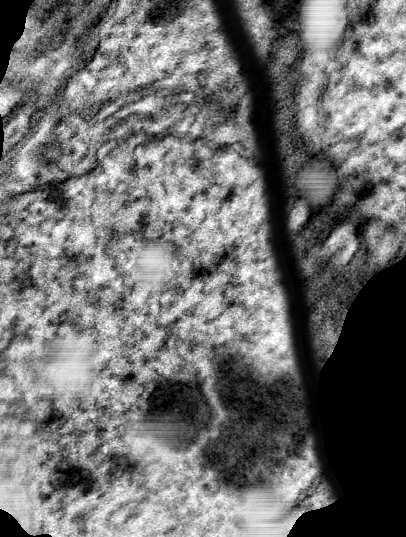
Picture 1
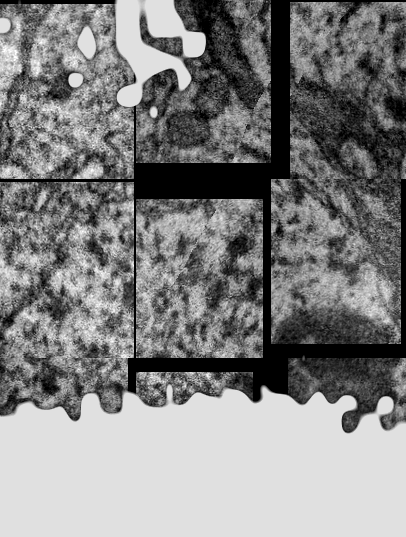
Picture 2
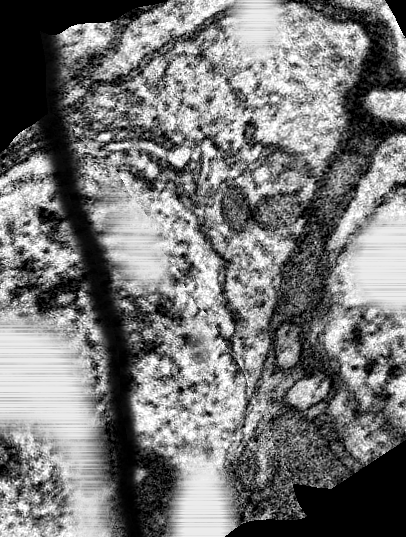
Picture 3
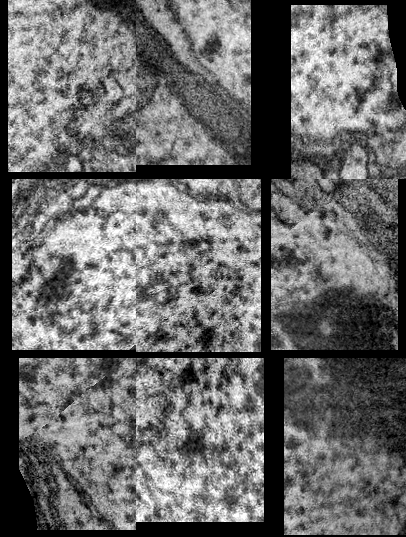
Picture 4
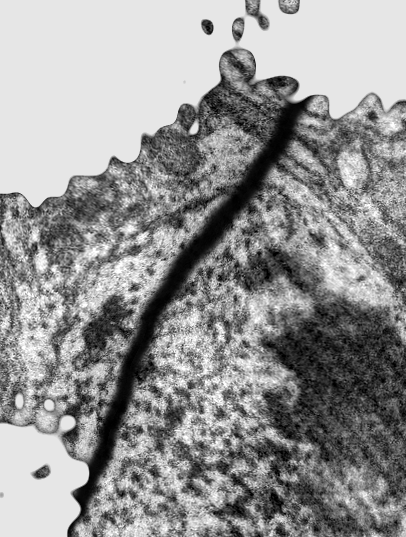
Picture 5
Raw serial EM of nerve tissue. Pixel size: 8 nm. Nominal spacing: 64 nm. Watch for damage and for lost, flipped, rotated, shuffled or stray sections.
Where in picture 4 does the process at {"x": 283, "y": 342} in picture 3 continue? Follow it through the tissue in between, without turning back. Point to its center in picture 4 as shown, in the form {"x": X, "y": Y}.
{"x": 313, "y": 177}

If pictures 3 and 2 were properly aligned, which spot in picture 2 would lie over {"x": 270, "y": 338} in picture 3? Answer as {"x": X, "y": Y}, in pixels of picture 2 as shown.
{"x": 342, "y": 171}

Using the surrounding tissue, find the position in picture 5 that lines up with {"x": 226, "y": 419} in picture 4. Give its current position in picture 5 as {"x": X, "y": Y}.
{"x": 228, "y": 445}

